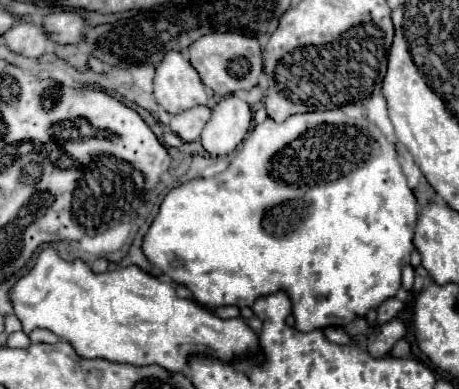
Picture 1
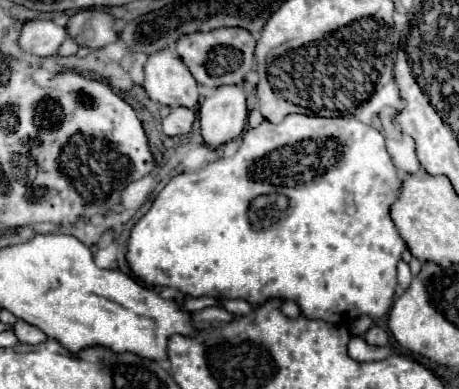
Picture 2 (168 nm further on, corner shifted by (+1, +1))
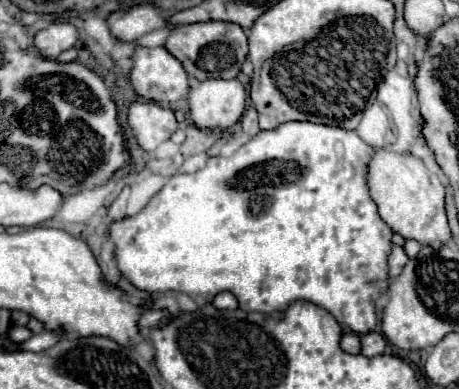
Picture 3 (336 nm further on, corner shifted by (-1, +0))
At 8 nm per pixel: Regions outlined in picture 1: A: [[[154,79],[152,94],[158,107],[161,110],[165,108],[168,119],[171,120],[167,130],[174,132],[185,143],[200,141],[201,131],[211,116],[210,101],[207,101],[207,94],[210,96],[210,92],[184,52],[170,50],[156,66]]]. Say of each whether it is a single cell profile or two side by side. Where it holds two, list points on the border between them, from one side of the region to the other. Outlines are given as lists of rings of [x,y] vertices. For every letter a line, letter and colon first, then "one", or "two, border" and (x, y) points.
A: two, border (208, 105), (194, 105), (179, 113), (168, 116)

